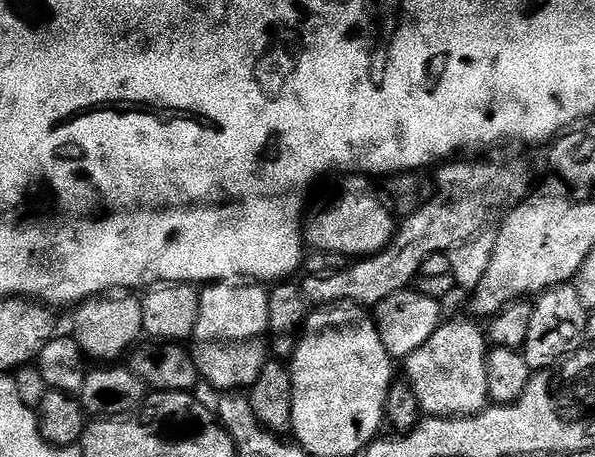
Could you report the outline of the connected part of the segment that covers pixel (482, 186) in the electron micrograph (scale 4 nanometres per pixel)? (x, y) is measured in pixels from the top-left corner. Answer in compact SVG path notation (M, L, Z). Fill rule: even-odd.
M459 157L454 161L444 162L434 172L434 174L436 173L435 192L404 223L402 220L398 224L391 244L384 251L360 258L358 261L352 262L347 270L336 275L307 275L304 278L305 281L302 280L301 286L303 296L307 299L308 304L319 309L328 305L358 305L364 309L378 307L381 301L385 301L385 297L393 297L393 293L408 290L420 278L425 260L428 257L433 257L433 253L450 253L456 247L460 247L462 243L467 243L476 235L488 230L490 223L487 222L495 214L498 216L508 205L527 198L532 190L531 171L523 159L487 160L487 157L479 157L476 158L479 159L476 163L470 163L467 159L470 158Z

